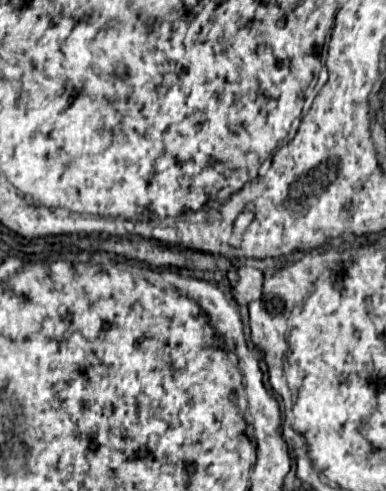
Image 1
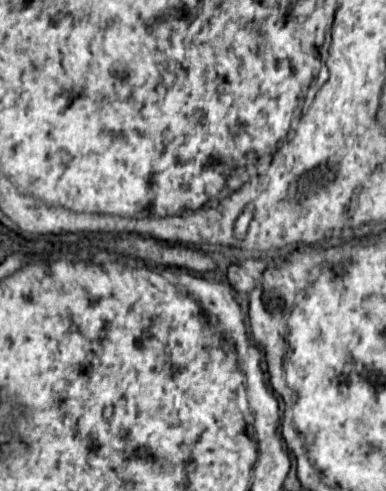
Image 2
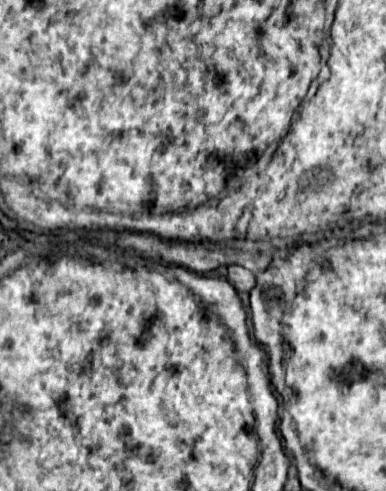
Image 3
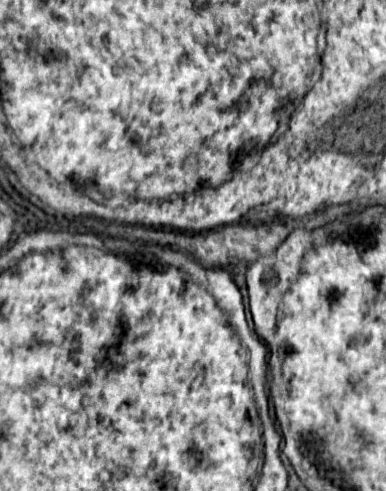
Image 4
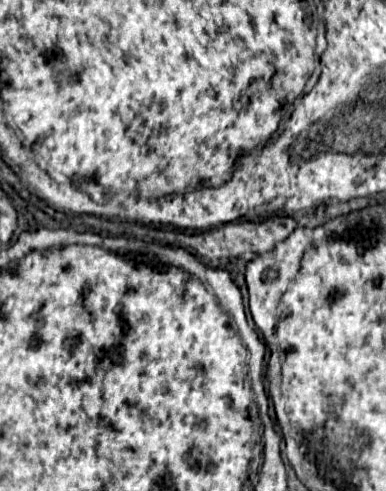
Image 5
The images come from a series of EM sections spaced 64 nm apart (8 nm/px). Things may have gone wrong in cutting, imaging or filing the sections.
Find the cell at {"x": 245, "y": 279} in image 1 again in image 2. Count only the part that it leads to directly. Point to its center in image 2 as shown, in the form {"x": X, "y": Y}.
{"x": 254, "y": 269}

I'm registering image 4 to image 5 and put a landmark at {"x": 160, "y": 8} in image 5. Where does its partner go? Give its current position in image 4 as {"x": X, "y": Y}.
{"x": 160, "y": 8}

